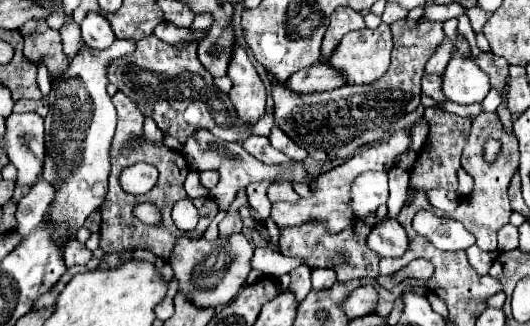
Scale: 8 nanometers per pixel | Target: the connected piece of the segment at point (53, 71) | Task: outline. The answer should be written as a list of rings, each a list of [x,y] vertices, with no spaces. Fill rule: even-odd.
[[[27,21],[19,27],[19,33],[25,39],[25,57],[33,63],[47,67],[49,75],[61,77],[69,67],[69,59],[61,49],[59,31],[51,29],[45,21]]]

